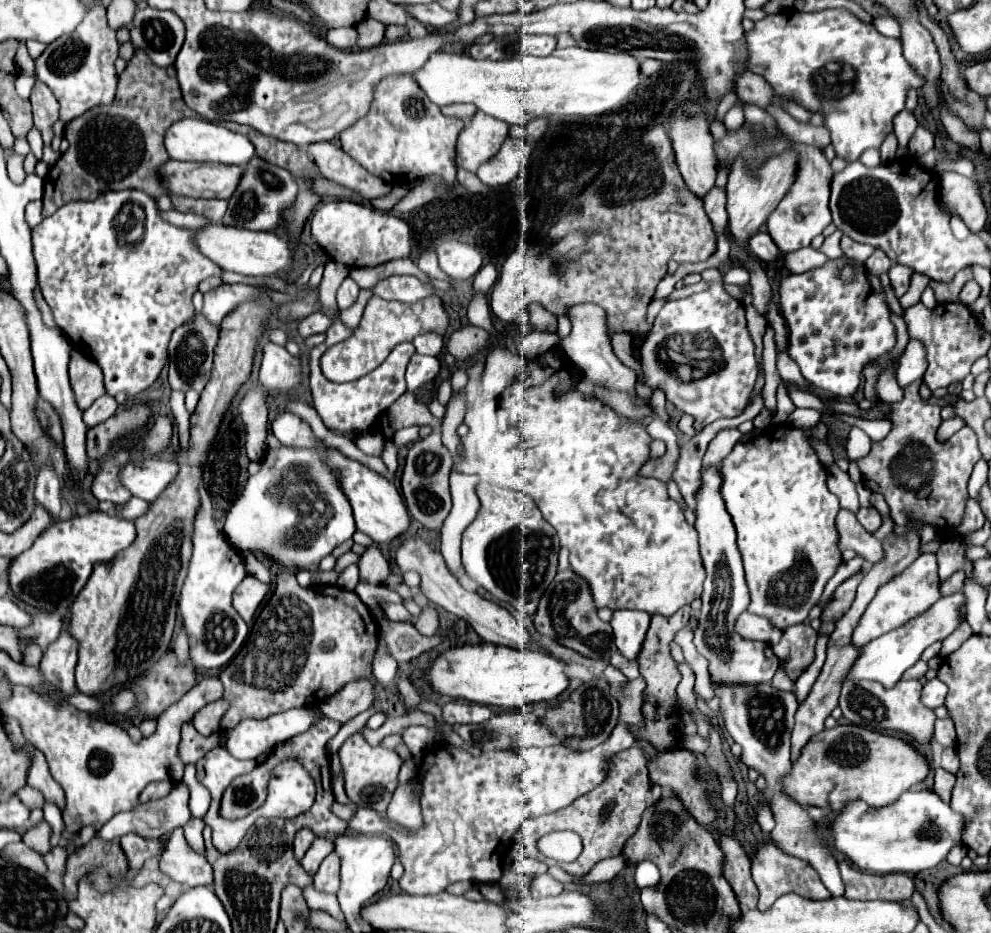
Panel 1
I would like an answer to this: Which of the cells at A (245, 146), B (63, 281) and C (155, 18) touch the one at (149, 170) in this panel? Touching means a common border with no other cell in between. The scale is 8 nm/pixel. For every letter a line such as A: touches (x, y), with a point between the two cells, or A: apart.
A: touches (170, 125)
B: touches (99, 195)
C: touches (151, 59)

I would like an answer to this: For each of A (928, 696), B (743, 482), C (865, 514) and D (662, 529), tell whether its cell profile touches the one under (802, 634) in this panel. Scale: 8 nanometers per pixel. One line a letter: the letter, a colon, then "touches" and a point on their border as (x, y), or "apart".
A: apart
B: touches (793, 625)
C: apart
D: apart

